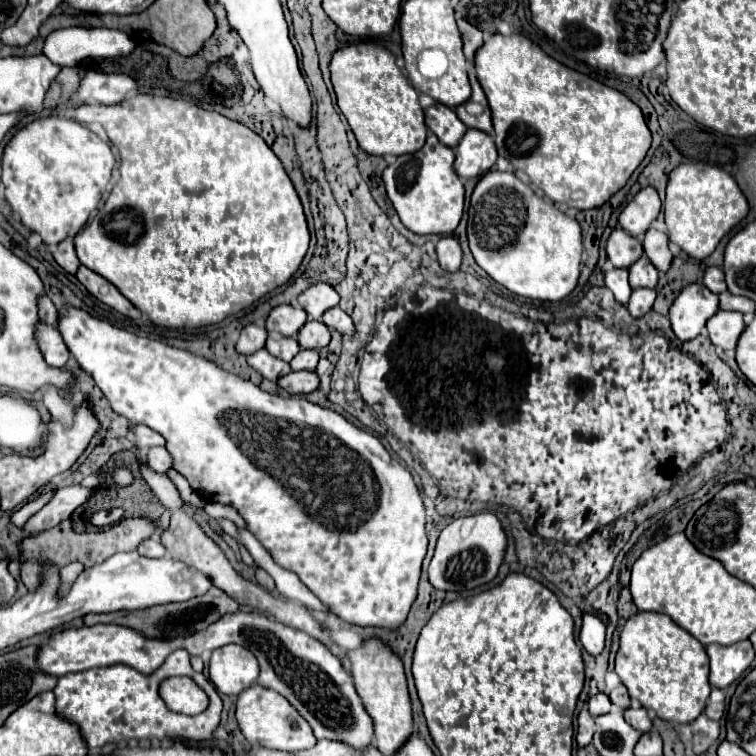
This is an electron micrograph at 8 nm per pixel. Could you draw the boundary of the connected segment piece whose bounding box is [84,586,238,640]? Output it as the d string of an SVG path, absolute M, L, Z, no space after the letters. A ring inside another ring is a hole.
M212 586L208 594L196 596L186 602L172 602L172 608L142 608L142 610L122 610L122 612L112 612L112 614L86 614L84 624L94 626L94 624L120 624L126 628L132 628L140 632L144 638L152 640L172 640L178 636L190 636L194 632L200 632L214 624L218 618L224 614L234 614L238 610L238 602L232 600L226 592L220 588Z

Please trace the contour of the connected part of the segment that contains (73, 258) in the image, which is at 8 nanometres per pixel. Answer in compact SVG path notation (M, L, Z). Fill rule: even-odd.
M66 238L66 240L62 240L58 246L54 246L52 256L54 256L54 260L56 260L66 272L76 274L80 262L78 262L78 256L76 256L76 250L74 250L74 242L72 242L72 238Z

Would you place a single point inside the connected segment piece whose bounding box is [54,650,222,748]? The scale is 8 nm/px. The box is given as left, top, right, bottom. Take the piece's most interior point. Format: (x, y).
(95, 699)

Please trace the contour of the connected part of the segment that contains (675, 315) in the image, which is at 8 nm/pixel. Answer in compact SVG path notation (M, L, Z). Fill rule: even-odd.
M704 284L686 286L670 308L672 330L680 340L694 340L708 318L718 312L718 296L712 294Z

